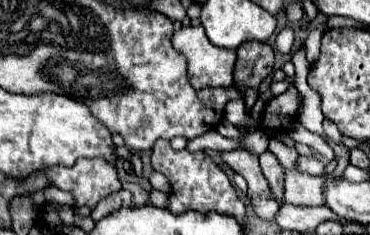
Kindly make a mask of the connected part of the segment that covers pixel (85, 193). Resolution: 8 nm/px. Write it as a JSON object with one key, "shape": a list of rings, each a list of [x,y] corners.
{"shape":[[[81,158],[71,168],[51,166],[35,170],[31,176],[35,174],[45,174],[51,186],[73,194],[75,206],[89,206],[91,210],[99,204],[99,200],[107,198],[107,194],[117,194],[121,190],[117,168],[109,166],[105,160]]]}

